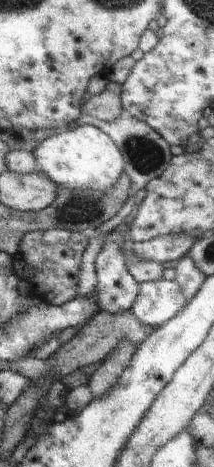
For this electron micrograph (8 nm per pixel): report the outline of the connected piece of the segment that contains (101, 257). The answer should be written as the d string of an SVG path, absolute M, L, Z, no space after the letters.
M120 228L108 232L100 253L95 257L99 309L107 312L130 310L139 294L139 282L127 270L123 245L128 241Z

